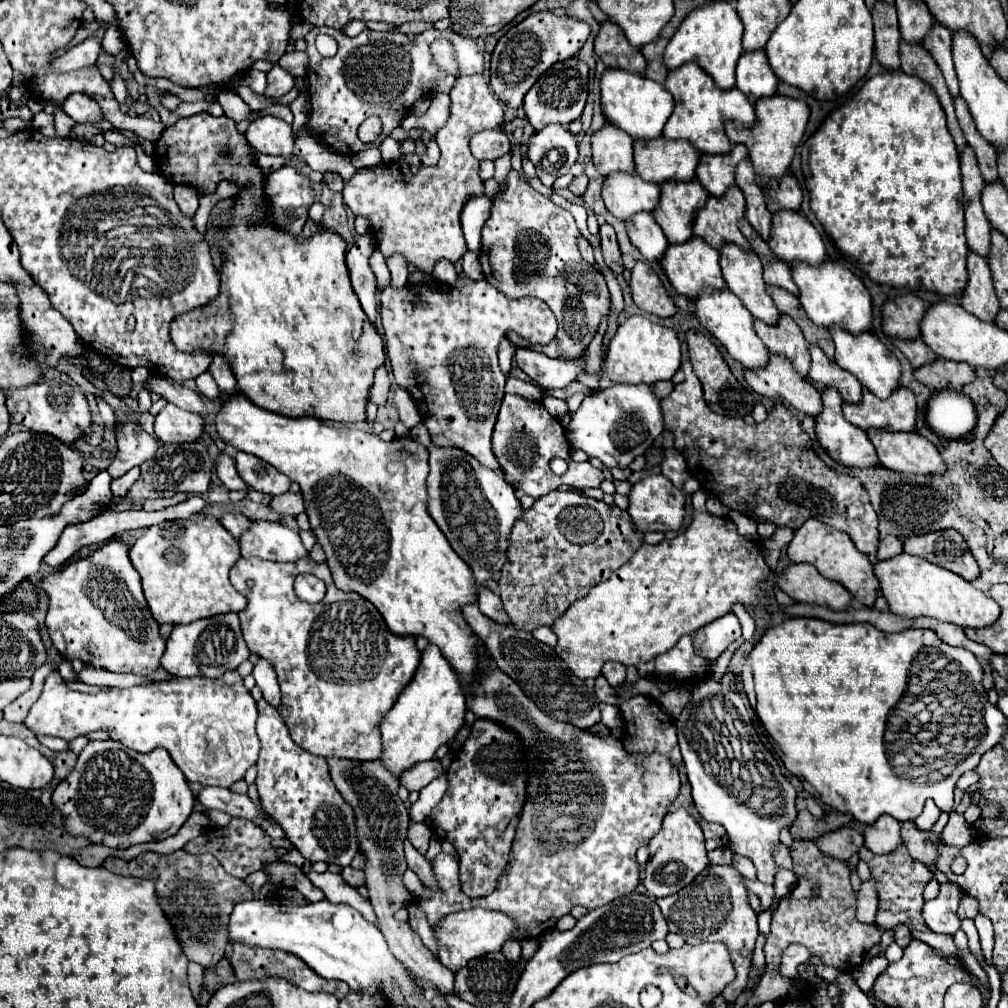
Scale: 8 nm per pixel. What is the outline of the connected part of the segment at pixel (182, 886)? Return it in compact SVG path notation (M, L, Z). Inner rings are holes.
M184 849L170 855L140 853L130 861L124 861L120 857L108 857L102 867L118 875L154 881L158 905L168 917L184 955L188 957L188 961L194 961L204 969L216 967L226 953L226 945L230 943L228 919L232 907L244 899L254 897L242 879L228 875L220 867L220 863L216 863L214 855L192 855Z

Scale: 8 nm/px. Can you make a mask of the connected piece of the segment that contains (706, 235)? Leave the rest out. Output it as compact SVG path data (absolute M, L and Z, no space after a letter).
M738 185L728 187L722 197L710 197L698 211L692 231L702 237L714 249L722 249L726 243L736 243L742 249L750 249L750 243L738 229L738 219L744 217L746 201Z

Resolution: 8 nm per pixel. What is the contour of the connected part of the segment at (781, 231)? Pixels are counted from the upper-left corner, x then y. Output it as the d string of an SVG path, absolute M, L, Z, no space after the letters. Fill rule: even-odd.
M776 211L772 215L772 235L768 245L786 263L806 261L818 265L826 259L820 233L808 217L798 211Z

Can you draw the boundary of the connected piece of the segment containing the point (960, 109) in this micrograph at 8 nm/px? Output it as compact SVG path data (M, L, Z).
M962 97L954 99L954 107L956 107L956 115L958 115L960 127L964 131L964 137L968 141L968 145L976 153L978 167L982 171L984 181L988 181L988 183L996 181L998 179L998 173L996 173L996 149L978 133L978 129L974 125L974 119L972 119L972 115L968 111L968 105L966 105L966 101Z

